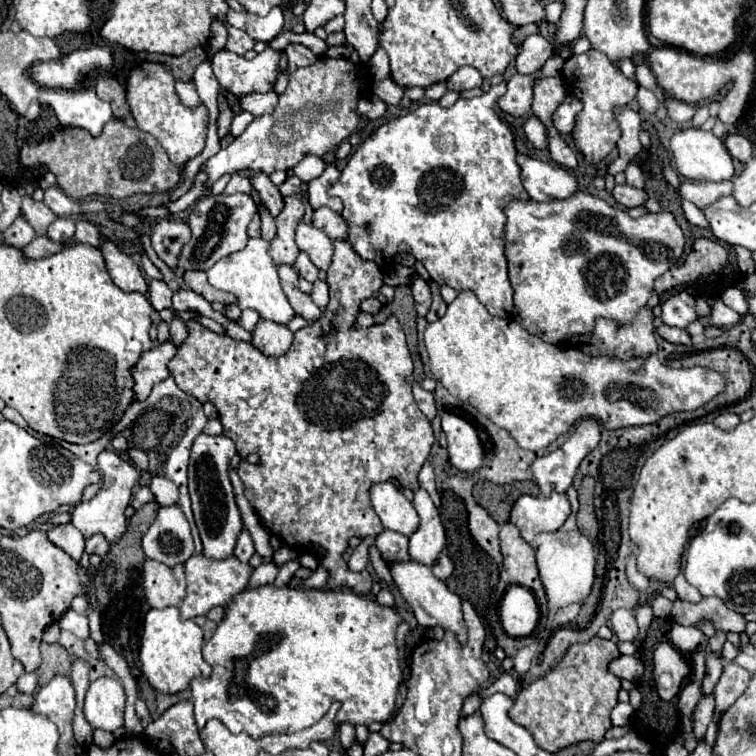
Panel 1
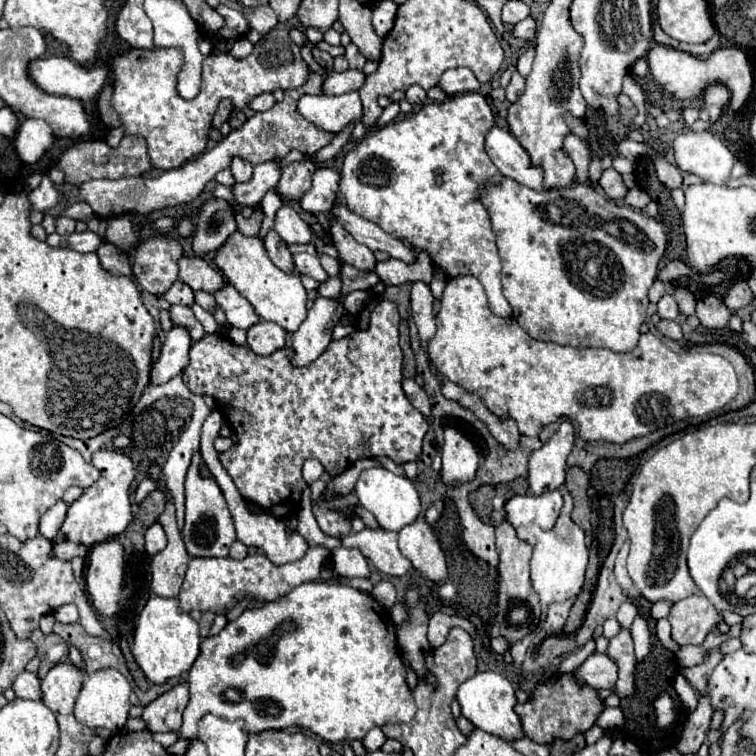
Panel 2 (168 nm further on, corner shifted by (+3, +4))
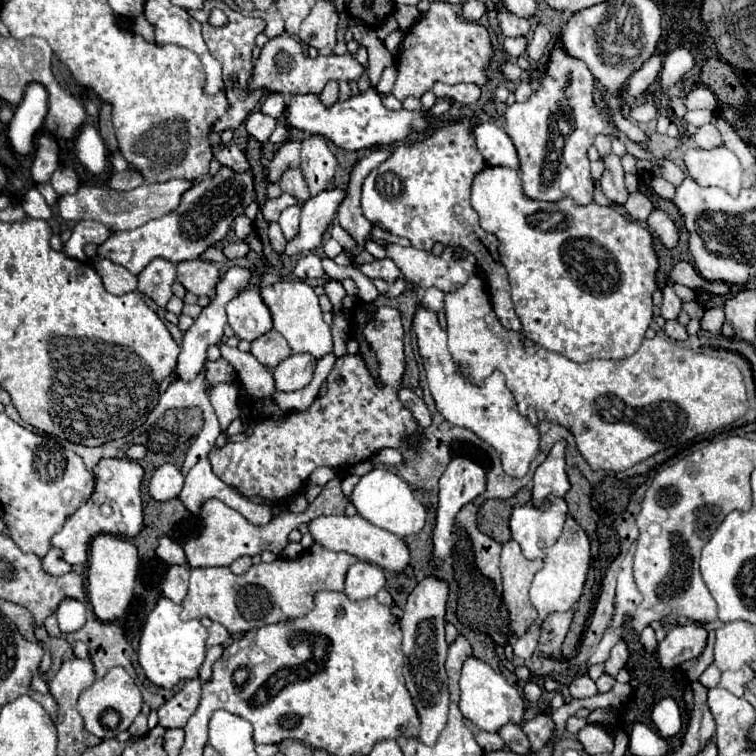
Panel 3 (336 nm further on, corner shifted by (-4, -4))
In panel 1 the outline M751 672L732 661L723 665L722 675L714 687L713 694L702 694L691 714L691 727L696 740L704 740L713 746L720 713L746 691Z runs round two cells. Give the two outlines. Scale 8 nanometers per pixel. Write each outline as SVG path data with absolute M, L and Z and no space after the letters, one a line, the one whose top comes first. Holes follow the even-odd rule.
M732 661L723 665L722 675L714 687L714 697L716 711L711 724L708 725L707 732L704 737L709 746L713 746L717 732L717 721L720 713L730 707L732 703L746 691L748 687L751 672L746 668L737 664L737 661Z
M702 694L691 714L691 727L696 740L703 740L716 711L714 694Z

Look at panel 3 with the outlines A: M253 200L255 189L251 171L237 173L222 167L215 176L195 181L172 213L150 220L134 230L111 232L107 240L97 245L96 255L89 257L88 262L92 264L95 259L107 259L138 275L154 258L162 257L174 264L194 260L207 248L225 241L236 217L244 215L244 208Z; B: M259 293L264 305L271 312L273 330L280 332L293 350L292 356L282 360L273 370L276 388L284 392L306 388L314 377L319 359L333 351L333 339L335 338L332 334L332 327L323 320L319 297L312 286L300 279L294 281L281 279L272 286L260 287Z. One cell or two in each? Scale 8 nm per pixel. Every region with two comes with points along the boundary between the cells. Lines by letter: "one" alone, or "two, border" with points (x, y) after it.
A: one
B: two, border (293, 353), (307, 352), (319, 358)

